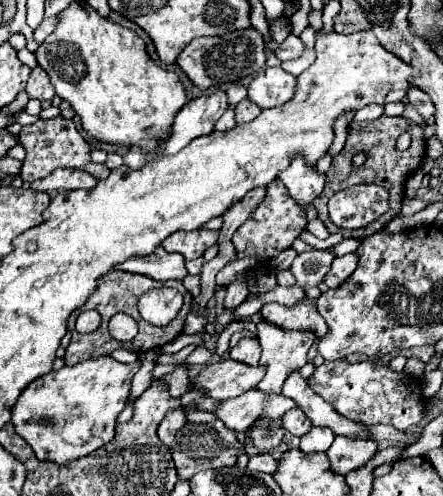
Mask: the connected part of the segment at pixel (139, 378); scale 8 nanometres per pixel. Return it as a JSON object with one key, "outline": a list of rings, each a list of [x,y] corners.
{"outline":[[[151,350],[151,352],[145,352],[145,354],[141,354],[143,358],[145,358],[145,362],[143,362],[143,366],[141,366],[141,370],[133,376],[133,384],[131,384],[131,396],[129,396],[129,402],[133,402],[133,400],[137,400],[149,386],[151,386],[151,382],[153,382],[153,378],[151,378],[151,370],[153,370],[153,360],[151,360],[151,356],[153,356],[155,352]]]}

